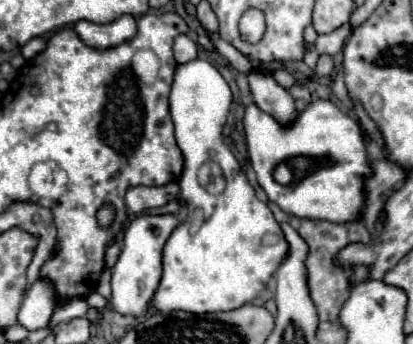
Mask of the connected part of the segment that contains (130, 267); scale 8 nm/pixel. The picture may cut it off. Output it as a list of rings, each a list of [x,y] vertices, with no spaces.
[[[138,216],[130,222],[124,234],[124,248],[112,270],[112,308],[122,316],[140,318],[148,312],[150,300],[162,278],[162,248],[178,226],[174,216]]]

